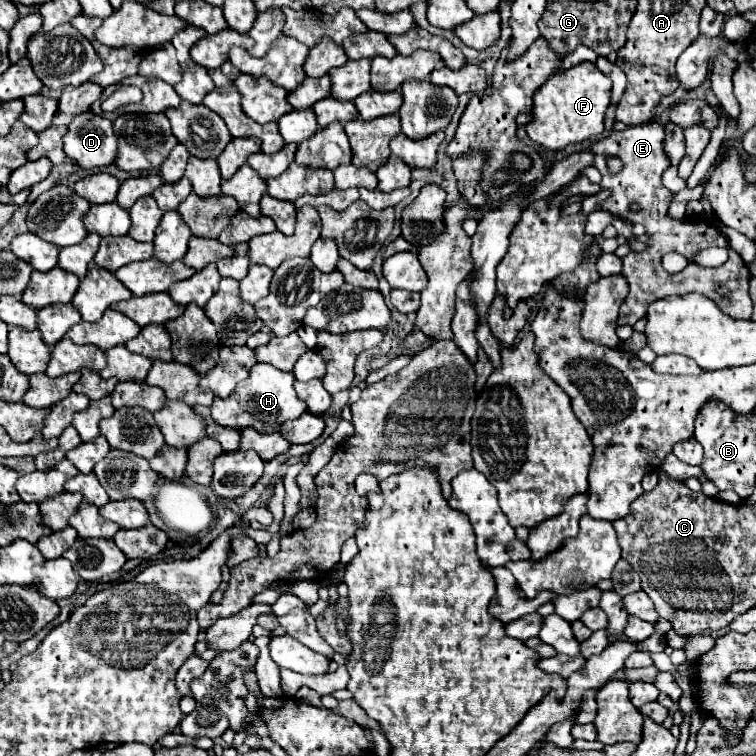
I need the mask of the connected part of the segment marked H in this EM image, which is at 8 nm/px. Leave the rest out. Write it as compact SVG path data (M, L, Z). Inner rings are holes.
M255 363L253 369L249 369L249 377L237 383L235 391L227 399L215 397L211 405L211 417L225 427L243 429L251 425L261 433L275 433L285 421L297 419L307 411L305 401L301 401L293 389L293 381L293 373L283 373L271 365Z

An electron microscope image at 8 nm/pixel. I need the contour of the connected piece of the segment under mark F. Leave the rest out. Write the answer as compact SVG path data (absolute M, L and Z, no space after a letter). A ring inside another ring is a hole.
M579 63L567 71L551 75L533 97L533 119L525 127L527 137L551 151L557 151L569 143L581 143L603 135L609 93L611 81L593 63Z

